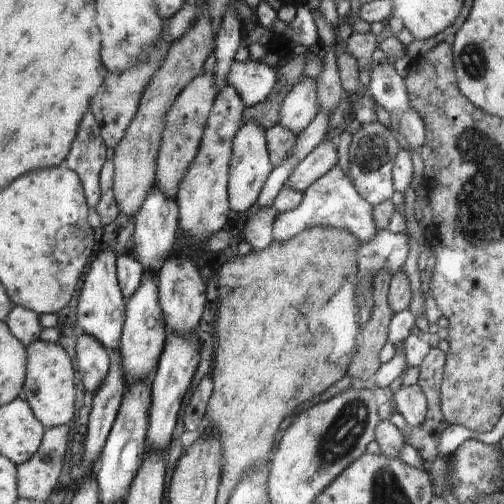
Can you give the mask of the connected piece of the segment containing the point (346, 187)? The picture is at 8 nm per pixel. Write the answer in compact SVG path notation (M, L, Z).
M334 165L324 176L315 180L304 192L300 204L291 211L279 213L273 222L273 240L284 242L316 225L330 225L349 230L361 243L369 243L379 231L373 219L373 206L364 200L353 182Z

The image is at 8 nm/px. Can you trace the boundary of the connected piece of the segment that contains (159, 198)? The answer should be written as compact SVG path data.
M156 184L150 190L140 212L134 216L135 222L135 248L132 250L133 256L141 262L145 272L158 272L161 264L168 258L168 252L172 252L172 246L177 241L179 228L179 210L176 198L165 195Z

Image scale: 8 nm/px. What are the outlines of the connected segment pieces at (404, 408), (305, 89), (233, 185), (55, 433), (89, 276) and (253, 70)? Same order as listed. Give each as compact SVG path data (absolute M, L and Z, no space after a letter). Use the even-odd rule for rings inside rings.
M424 382L410 386L401 385L393 393L396 402L396 412L402 414L406 420L407 428L420 426L426 418L426 397L422 390Z
M304 76L284 97L279 110L279 122L298 136L319 111L316 79Z
M254 119L244 123L238 134L234 137L234 150L232 150L232 160L230 160L230 182L227 184L227 191L230 194L230 208L235 215L246 213L254 206L256 199L262 194L263 187L266 186L268 175L271 174L271 160L268 160L266 150L267 138L264 138L264 127Z
M69 425L45 429L38 450L18 466L18 496L45 503L60 478Z
M102 247L89 265L85 274L83 287L77 304L77 326L82 333L96 337L103 345L113 351L120 344L122 324L125 323L124 308L127 308L125 297L120 294L119 280L116 280L116 255L114 249Z
M235 60L230 65L226 82L238 90L244 106L251 107L272 95L278 82L278 71L266 63Z

